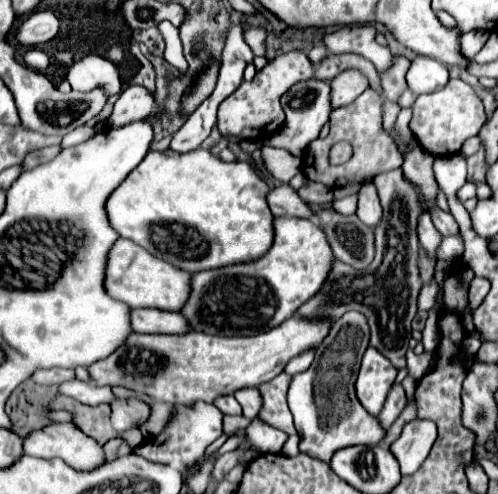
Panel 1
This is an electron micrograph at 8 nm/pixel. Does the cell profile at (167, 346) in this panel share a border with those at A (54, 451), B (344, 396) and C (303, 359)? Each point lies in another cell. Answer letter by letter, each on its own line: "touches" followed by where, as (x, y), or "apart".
A: apart
B: touches (326, 335)
C: touches (297, 355)

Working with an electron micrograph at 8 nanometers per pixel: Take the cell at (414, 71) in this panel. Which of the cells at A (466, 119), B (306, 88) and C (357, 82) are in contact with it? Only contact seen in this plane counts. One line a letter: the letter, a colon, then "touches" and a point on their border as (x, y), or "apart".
A: touches (439, 89)
B: apart
C: apart

